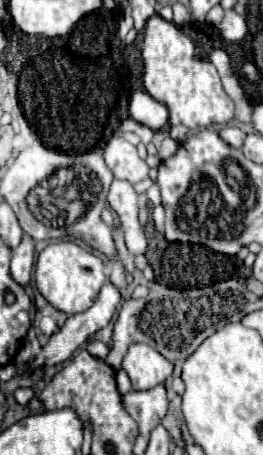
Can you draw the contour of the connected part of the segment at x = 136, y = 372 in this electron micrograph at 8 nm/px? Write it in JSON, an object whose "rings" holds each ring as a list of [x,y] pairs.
{"rings":[[[134,343],[128,347],[122,369],[128,373],[134,389],[150,389],[152,385],[164,383],[172,375],[172,363],[160,355],[156,349],[144,343]]]}

